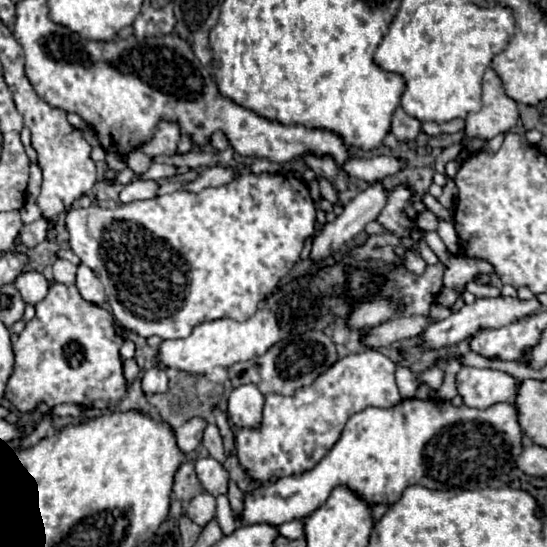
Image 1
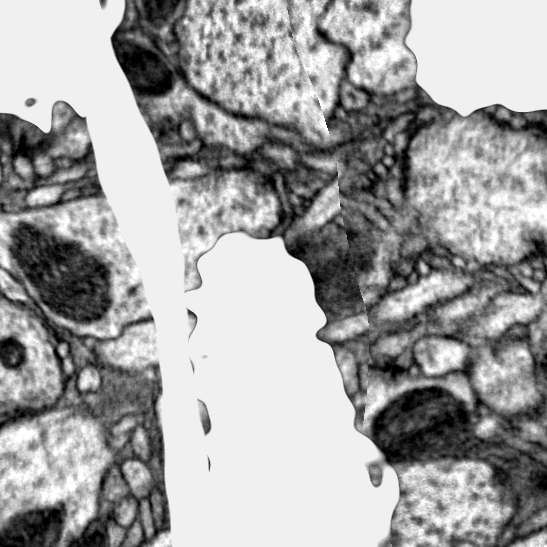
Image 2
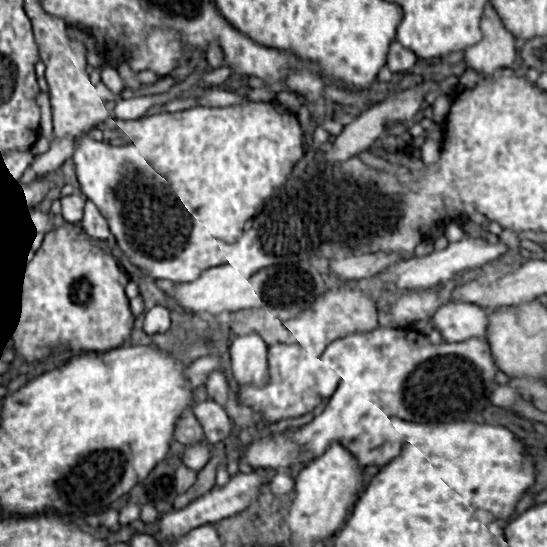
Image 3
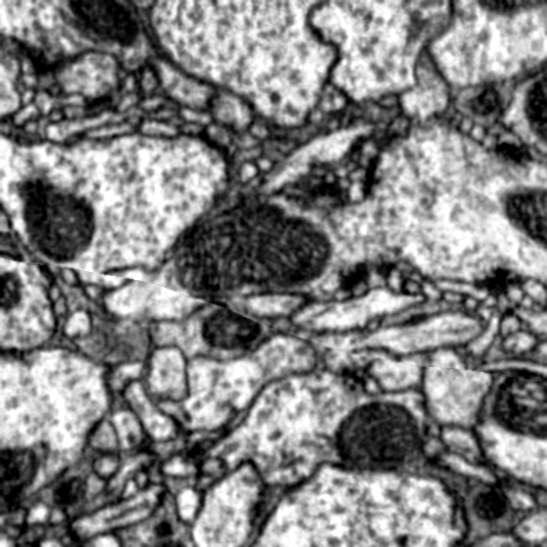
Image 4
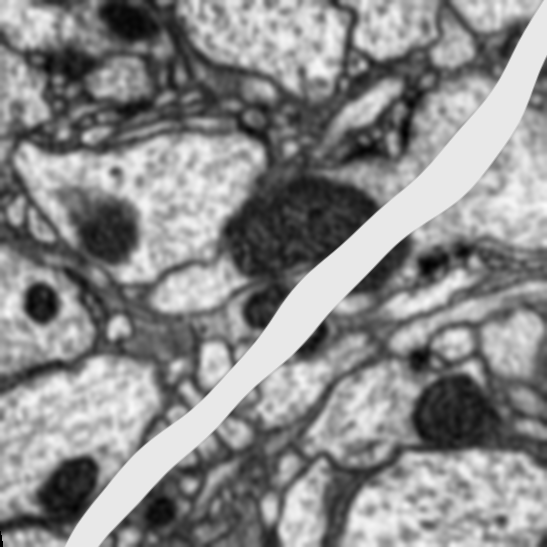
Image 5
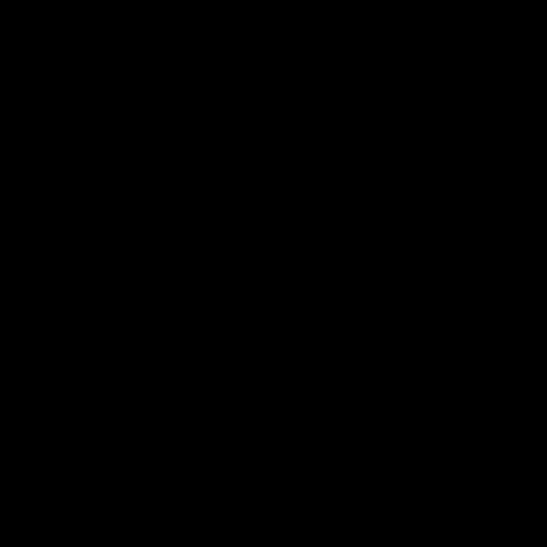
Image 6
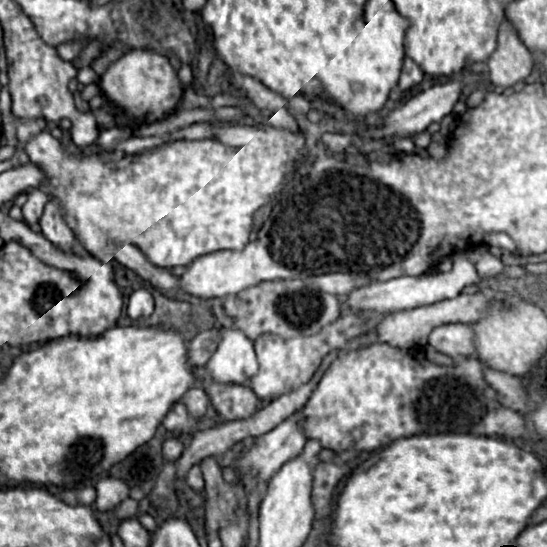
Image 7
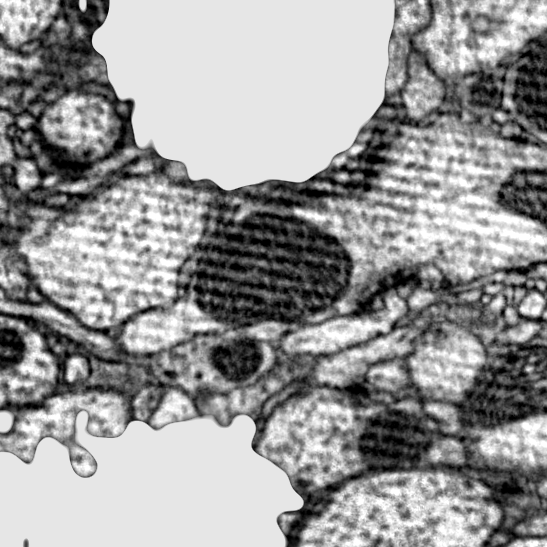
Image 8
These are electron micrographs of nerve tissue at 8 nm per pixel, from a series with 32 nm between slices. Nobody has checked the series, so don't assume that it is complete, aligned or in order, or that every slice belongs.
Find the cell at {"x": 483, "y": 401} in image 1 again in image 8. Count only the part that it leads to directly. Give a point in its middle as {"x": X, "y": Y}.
{"x": 390, "y": 376}

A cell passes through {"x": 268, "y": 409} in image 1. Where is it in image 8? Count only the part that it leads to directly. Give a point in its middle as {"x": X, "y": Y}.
{"x": 223, "y": 416}

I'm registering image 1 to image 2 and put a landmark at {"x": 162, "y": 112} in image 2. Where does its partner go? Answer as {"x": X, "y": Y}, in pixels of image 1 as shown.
{"x": 195, "y": 119}

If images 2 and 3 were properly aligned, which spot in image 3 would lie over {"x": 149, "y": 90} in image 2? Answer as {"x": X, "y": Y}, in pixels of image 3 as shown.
{"x": 181, "y": 16}

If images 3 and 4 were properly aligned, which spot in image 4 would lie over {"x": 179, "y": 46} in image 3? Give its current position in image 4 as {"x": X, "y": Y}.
{"x": 112, "y": 72}

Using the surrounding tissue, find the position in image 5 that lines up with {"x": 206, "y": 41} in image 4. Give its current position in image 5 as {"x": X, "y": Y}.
{"x": 230, "y": 29}

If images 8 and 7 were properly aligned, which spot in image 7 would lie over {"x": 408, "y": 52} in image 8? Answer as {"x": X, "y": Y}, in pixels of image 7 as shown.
{"x": 500, "y": 20}

